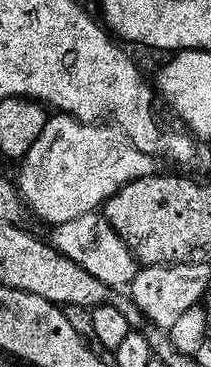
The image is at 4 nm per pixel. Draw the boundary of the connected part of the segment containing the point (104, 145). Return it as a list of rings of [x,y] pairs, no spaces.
[[[65,114],[55,117],[47,119],[44,134],[21,161],[22,177],[16,180],[29,211],[49,226],[98,212],[124,186],[155,175],[155,157],[140,151],[117,127],[102,122],[83,124]]]

